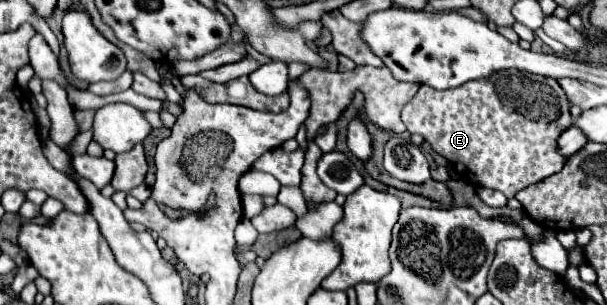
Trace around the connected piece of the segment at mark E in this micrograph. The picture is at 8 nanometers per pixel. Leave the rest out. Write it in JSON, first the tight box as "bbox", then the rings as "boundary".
{"bbox":[401,72,573,198],"boundary":[[[531,72],[521,74],[519,86],[515,80],[499,76],[471,80],[451,90],[421,86],[403,108],[401,120],[411,134],[421,134],[437,154],[445,156],[463,180],[475,186],[499,190],[507,198],[513,198],[519,190],[537,184],[563,168],[565,158],[557,154],[555,144],[559,134],[573,124],[569,102],[559,82],[555,78],[535,76]]]}

